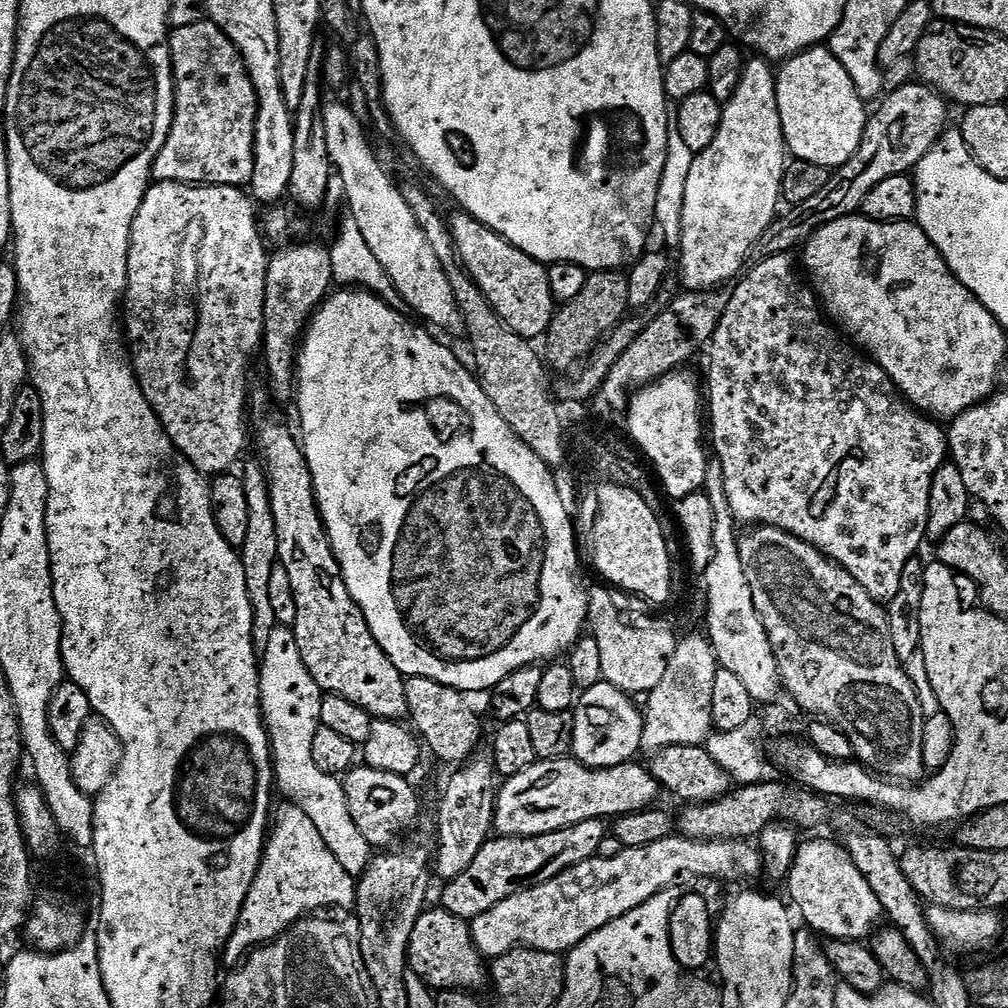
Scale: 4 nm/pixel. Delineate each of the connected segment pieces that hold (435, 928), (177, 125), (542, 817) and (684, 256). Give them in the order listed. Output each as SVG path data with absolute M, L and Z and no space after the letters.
M440 906L436 909L421 912L414 926L414 934L410 934L408 943L408 966L410 971L418 974L425 984L433 990L476 990L486 984L486 960L476 948L472 940L472 929L469 921L445 912Z
M207 18L171 33L172 79L176 82L176 113L172 129L160 151L152 180L157 184L251 185L256 149L258 98L254 82L240 51L230 38Z
M575 758L537 760L526 770L522 770L522 774L509 776L499 785L495 801L494 828L500 836L550 834L552 831L560 831L586 819L604 820L625 816L631 812L641 812L643 808L653 807L657 803L656 795L661 795L661 792L662 789L656 779L640 762L629 762L613 768L587 768Z
M749 59L734 98L723 105L722 122L714 142L692 157L678 249L685 289L707 292L727 285L727 280L735 281L745 271L748 255L777 219L776 207L782 204L780 183L784 180L786 145L778 114L776 78L769 61Z

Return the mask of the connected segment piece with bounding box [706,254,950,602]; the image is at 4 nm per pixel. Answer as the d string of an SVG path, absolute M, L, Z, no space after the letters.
M788 254L763 257L759 261L761 264L753 263L743 279L735 285L737 288L731 289L732 297L726 306L726 314L722 314L720 325L716 327L716 332L710 341L712 353L708 356L708 388L706 384L706 412L710 417L710 442L714 447L715 457L722 466L730 510L741 525L781 528L791 536L797 536L800 540L814 545L833 564L841 564L862 585L866 594L870 594L878 602L889 602L899 593L902 570L912 557L920 552L918 551L920 543L925 543L928 535L928 507L932 479L937 470L949 459L948 437L945 429L943 427L940 429L941 425L935 419L913 408L900 395L892 379L881 370L875 360L853 347L829 323L822 311L817 293L809 287L803 275L800 277L796 273L796 264L791 260L792 258Z

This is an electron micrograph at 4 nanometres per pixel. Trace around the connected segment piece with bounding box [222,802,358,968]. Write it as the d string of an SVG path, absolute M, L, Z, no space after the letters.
M277 803L260 868L246 894L238 922L222 949L223 965L225 962L228 968L237 967L248 953L276 940L297 921L317 913L316 910L340 908L349 911L356 902L357 881L357 877L346 874L338 858L330 854L330 846L322 842L322 834L318 834L314 821L302 811L302 806Z

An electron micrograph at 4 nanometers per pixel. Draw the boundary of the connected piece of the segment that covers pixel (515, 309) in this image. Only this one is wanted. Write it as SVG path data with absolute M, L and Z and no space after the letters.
M463 210L451 213L448 225L464 269L474 278L482 294L486 294L490 306L494 306L497 314L525 340L532 342L535 336L543 337L558 308L557 301L552 298L548 268Z

